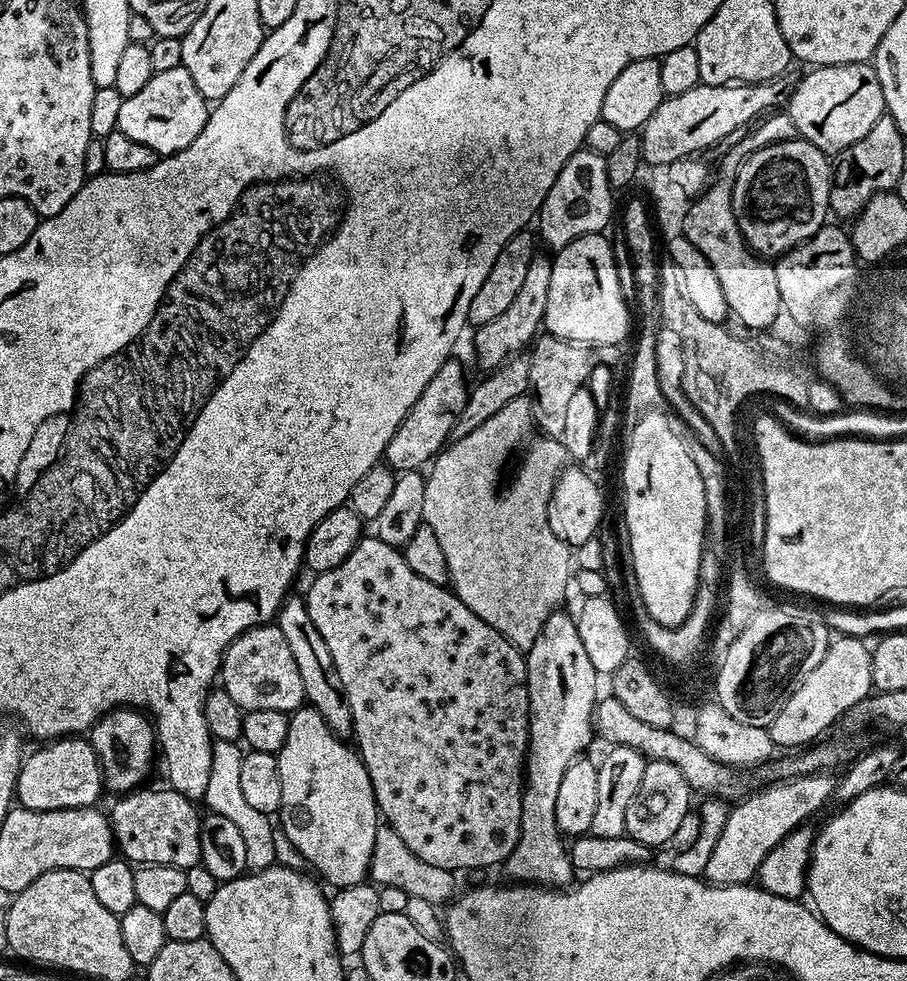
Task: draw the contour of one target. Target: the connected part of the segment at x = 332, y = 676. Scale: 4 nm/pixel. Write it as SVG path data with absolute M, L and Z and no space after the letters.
M289 595L281 604L278 613L278 626L290 651L294 653L294 663L298 666L298 674L302 674L305 701L322 714L322 718L330 726L333 733L341 738L352 736L352 711L348 701L344 699L344 689L340 687L340 679L334 666L334 658L330 658L330 646L326 646L326 638L318 634L318 626L310 618L310 610L303 595Z

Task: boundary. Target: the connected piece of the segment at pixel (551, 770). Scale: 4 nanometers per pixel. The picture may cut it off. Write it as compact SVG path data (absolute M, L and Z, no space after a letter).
M554 610L546 618L538 638L526 650L528 661L528 755L526 784L529 789L555 790L566 766L594 740L594 713L598 674L578 638L573 613Z

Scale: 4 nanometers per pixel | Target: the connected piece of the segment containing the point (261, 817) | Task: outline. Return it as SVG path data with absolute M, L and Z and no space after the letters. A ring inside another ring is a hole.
M217 740L213 743L212 761L208 771L210 782L206 782L202 800L203 803L208 803L206 806L208 812L222 814L224 818L230 818L234 826L238 826L238 831L242 834L242 843L246 845L246 869L248 872L261 872L276 864L274 834L278 828L272 816L262 814L262 810L254 810L254 806L246 803L241 785L243 757L244 752L237 741Z

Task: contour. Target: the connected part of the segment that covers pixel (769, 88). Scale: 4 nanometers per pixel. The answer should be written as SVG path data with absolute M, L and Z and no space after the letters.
M785 74L767 80L761 84L696 84L694 90L686 90L686 94L669 96L650 114L650 118L644 123L640 136L640 152L645 164L669 164L675 160L687 160L700 154L703 148L712 148L719 140L735 134L739 128L744 128L755 116L768 112L771 108L787 105L789 98L796 89L797 77Z

